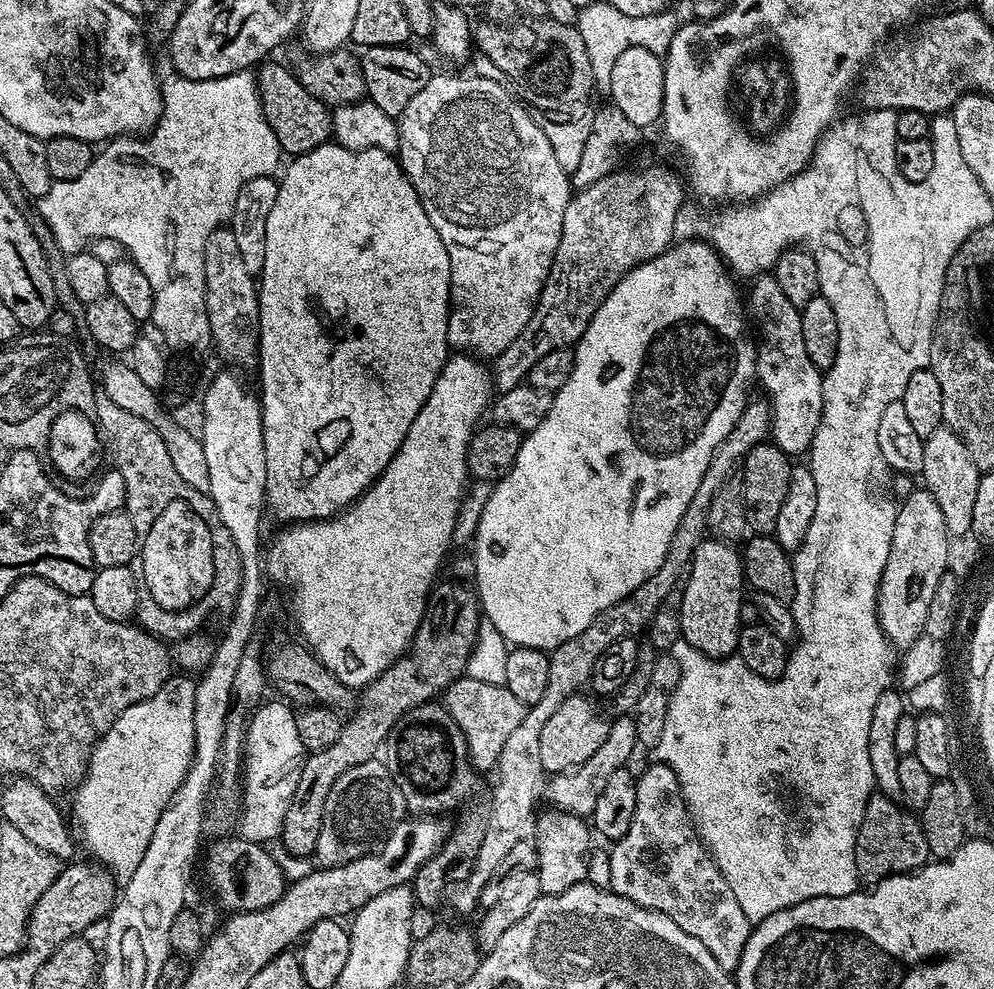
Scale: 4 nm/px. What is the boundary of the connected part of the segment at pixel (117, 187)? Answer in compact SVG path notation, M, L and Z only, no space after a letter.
M247 71L236 72L233 76L223 76L217 80L187 80L185 76L173 75L173 80L168 80L164 84L164 109L160 112L160 121L156 124L152 136L145 135L143 138L113 138L103 145L104 148L93 155L90 166L86 166L86 174L78 174L78 178L73 180L58 180L53 182L50 190L45 196L39 197L40 204L39 219L48 225L52 232L55 247L60 247L65 254L85 251L93 240L100 238L116 238L122 242L127 255L136 261L136 264L150 278L150 286L154 290L154 310L152 311L151 323L156 324L158 331L164 335L163 343L169 349L176 344L204 344L208 336L206 310L206 242L216 228L227 225L232 219L234 202L246 182L250 178L273 175L281 167L280 159L282 153L280 143L270 126L266 122L264 111L260 105L260 92L256 88L255 79Z

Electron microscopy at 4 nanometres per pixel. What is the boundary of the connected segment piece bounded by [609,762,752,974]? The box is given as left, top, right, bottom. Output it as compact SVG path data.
M652 762L643 774L637 777L636 783L636 808L635 816L631 822L631 828L627 833L617 841L610 850L609 860L611 862L611 882L610 886L613 892L619 896L625 896L640 906L650 908L652 910L666 913L668 917L672 918L684 932L688 932L690 936L698 938L706 945L706 948L712 952L714 958L718 960L720 967L726 973L735 973L736 969L740 967L741 954L744 953L745 943L751 936L752 922L748 920L744 913L742 913L742 906L738 903L738 898L734 895L734 890L731 890L729 883L726 882L725 876L718 870L711 853L707 849L707 845L700 839L699 832L695 829L695 825L691 820L690 813L687 809L684 798L681 794L680 783L677 780L677 775L674 774L671 767L663 762Z

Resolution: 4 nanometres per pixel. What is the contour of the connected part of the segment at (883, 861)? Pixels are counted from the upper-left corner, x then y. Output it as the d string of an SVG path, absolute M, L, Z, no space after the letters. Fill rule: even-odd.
M873 798L868 801L864 821L856 833L856 867L875 878L899 876L916 871L929 863L928 839L919 819L916 820L897 801ZM880 799L880 800L879 800Z

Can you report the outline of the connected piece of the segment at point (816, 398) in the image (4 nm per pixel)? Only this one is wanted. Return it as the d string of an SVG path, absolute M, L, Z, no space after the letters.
M773 275L757 280L763 292L766 314L762 324L764 346L757 353L757 379L770 396L772 425L770 434L776 447L789 456L809 451L814 435L820 427L823 412L823 373L810 360L802 334L801 311L783 294Z

